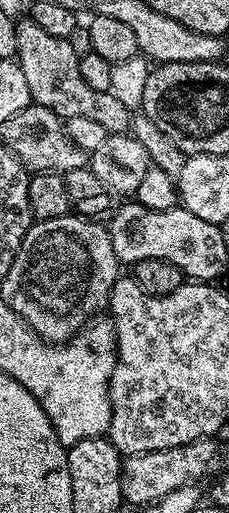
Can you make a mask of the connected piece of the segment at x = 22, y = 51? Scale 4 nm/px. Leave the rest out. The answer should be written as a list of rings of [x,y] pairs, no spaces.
[[[31,19],[16,21],[16,56],[22,75],[26,75],[26,87],[37,105],[45,105],[61,119],[86,115],[106,127],[108,133],[123,133],[130,125],[130,110],[111,91],[94,91],[79,74],[80,56],[70,47],[67,37],[46,35],[38,23]]]

